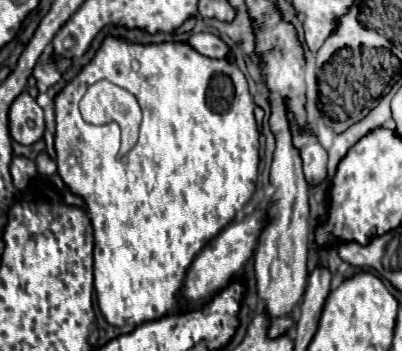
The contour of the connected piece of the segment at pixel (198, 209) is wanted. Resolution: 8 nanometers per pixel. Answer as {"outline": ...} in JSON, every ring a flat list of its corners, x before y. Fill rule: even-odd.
{"outline":[[105,38,101,48,97,50,95,58,75,76,75,80,71,80,55,96,55,120,57,120,57,132,55,132,57,172,59,172,61,180,67,184,67,188,73,194,77,194,85,200,87,216,91,220,93,234,95,234,95,250,93,250,93,258,95,258,95,292,97,292,97,304,99,304,101,314,105,316,105,320,111,326,117,326,117,328,139,326,147,320,163,318,165,314,169,314,177,308,177,302,181,298,181,290,183,290,183,282,185,282,185,274,187,274,193,258,201,252,201,248,211,238,215,238,229,222,233,222,235,214,239,210,243,210,243,206,251,200,251,196,255,192,257,168,259,168,259,132,257,132,257,124,255,124,255,116,253,116,253,98,249,94,247,80,245,80,243,72,235,64,231,64,227,58,213,60,213,58,207,58,207,56,199,56,197,52,191,52,191,48,187,48,187,44,163,42,163,44,141,46,141,44,127,44,127,42,117,40,117,38],[99,80,109,80,109,82,129,90,137,98,137,102,143,110,139,142,121,160,117,160,119,144,117,142,99,142,99,132,89,132,89,126,83,122,83,118,79,114,79,100,83,98,87,88,91,84,99,82]]}

